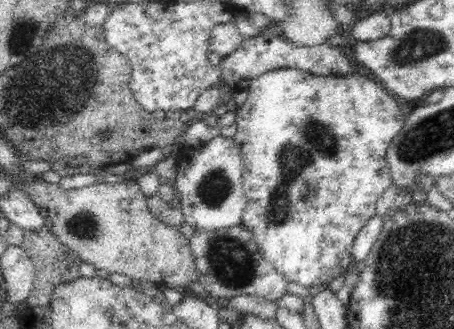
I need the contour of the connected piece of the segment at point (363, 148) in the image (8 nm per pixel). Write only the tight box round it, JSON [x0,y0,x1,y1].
[233,68,406,289]

